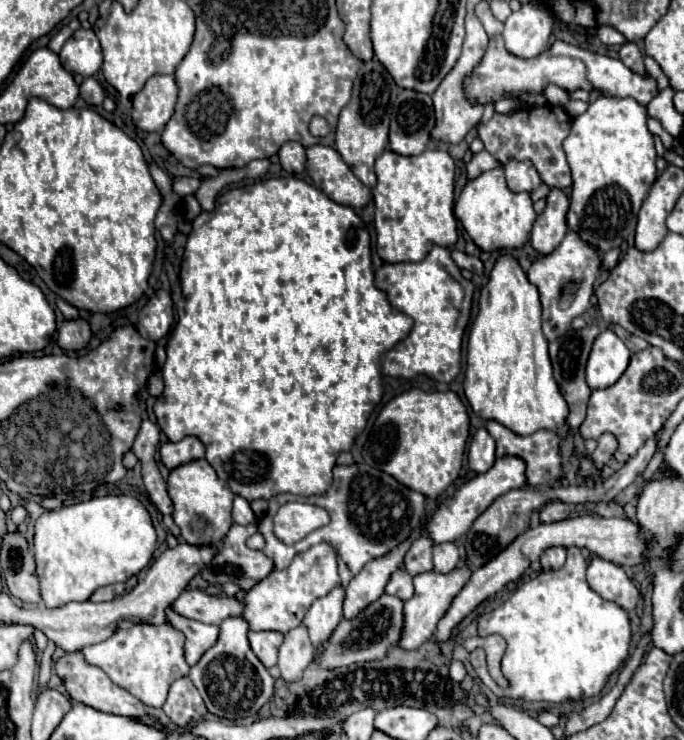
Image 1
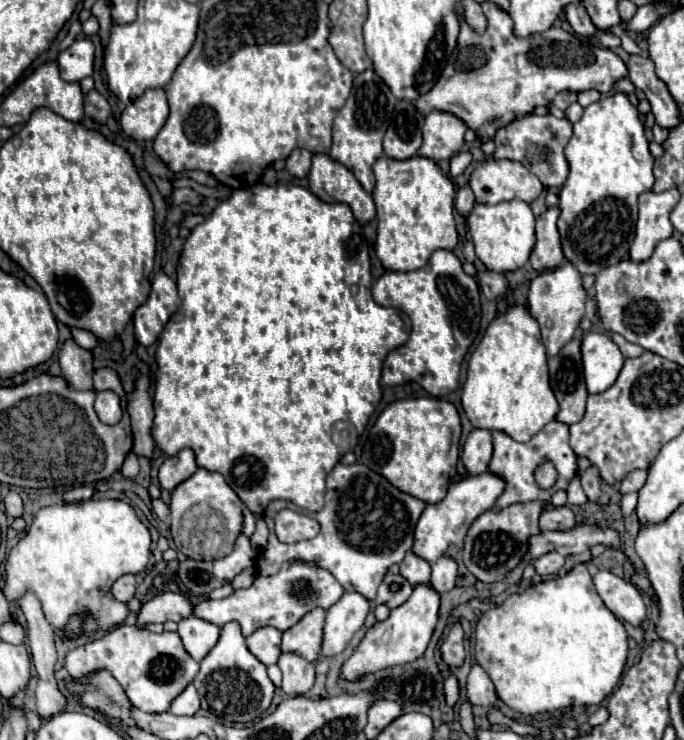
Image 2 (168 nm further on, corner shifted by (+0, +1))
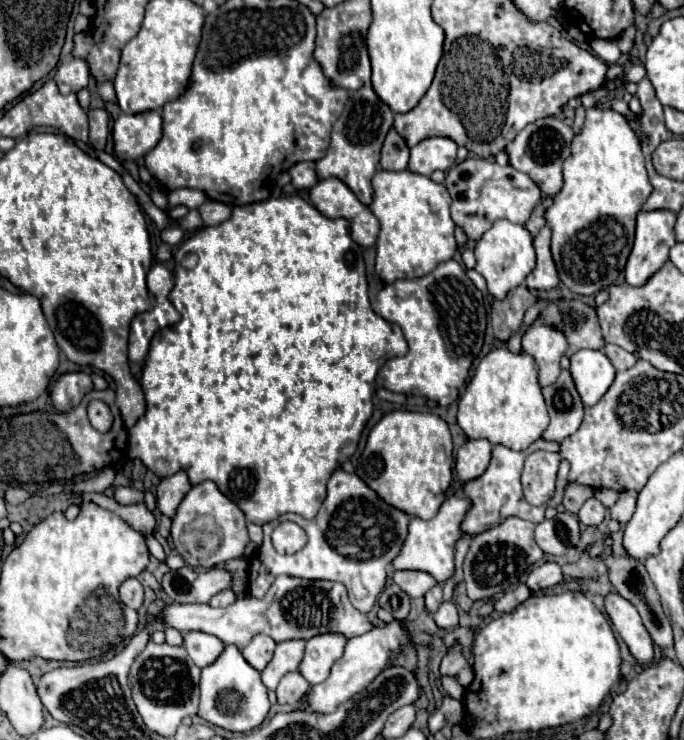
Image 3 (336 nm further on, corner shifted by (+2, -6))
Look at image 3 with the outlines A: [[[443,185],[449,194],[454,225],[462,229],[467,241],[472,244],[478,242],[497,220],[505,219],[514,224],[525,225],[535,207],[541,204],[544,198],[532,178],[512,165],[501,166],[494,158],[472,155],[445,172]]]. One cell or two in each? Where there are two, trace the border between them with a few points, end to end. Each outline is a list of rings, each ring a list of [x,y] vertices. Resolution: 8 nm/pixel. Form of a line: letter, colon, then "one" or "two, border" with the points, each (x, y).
A: one

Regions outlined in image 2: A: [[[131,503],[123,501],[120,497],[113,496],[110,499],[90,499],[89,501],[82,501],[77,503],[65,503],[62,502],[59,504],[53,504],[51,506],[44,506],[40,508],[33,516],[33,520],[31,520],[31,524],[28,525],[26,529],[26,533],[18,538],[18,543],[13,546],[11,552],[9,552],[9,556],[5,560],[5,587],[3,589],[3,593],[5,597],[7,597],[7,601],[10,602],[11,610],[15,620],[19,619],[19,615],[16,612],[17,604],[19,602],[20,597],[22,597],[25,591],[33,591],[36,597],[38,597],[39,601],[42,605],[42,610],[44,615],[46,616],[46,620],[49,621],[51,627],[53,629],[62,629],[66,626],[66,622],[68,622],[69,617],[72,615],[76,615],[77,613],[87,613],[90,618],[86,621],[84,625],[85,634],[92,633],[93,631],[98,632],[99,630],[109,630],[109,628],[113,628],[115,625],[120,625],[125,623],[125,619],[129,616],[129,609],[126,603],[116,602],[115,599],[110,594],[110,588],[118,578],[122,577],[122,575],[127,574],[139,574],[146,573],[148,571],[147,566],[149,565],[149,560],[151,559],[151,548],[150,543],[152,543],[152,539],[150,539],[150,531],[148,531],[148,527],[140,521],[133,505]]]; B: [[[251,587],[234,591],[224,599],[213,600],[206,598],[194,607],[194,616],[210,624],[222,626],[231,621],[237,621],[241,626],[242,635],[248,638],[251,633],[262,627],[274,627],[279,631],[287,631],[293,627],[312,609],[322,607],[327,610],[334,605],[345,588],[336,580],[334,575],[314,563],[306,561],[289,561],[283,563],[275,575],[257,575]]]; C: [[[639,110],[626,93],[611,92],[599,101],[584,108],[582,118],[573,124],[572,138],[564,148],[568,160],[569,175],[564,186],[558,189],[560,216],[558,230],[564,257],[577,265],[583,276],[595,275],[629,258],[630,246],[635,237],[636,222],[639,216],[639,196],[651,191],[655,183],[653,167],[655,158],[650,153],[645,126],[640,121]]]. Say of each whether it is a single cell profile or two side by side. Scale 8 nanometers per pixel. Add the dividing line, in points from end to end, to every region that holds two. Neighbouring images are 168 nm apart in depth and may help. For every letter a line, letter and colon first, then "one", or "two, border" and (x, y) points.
A: one
B: one
C: one

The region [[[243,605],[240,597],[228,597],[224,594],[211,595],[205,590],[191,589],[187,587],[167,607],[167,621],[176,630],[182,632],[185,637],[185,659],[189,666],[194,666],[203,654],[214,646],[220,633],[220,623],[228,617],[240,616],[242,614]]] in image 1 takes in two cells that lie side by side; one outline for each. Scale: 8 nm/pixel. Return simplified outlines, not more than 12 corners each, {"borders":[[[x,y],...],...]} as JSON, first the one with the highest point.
{"borders":[[[187,587],[170,608],[189,620],[220,625],[240,616],[240,597]],[[166,609],[167,621],[185,637],[194,666],[214,646],[219,625],[189,620]]]}

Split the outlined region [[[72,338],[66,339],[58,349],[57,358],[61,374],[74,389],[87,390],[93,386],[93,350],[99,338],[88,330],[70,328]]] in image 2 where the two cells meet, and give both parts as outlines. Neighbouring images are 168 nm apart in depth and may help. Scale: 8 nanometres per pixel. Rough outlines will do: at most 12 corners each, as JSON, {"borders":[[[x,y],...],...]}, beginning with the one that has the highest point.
{"borders":[[[70,328],[72,338],[82,349],[92,351],[99,338],[88,330]],[[73,338],[58,349],[61,374],[74,389],[93,386],[93,352]]]}

